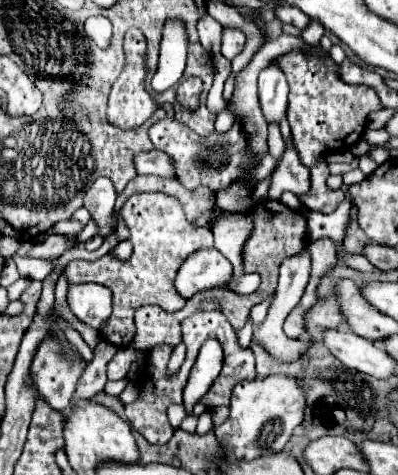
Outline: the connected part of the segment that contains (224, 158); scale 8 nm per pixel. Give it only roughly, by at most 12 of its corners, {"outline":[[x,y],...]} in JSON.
{"outline":[[164,117],[148,129],[188,189],[252,189],[276,167],[270,155],[244,167],[246,135],[208,147],[184,123]]}

